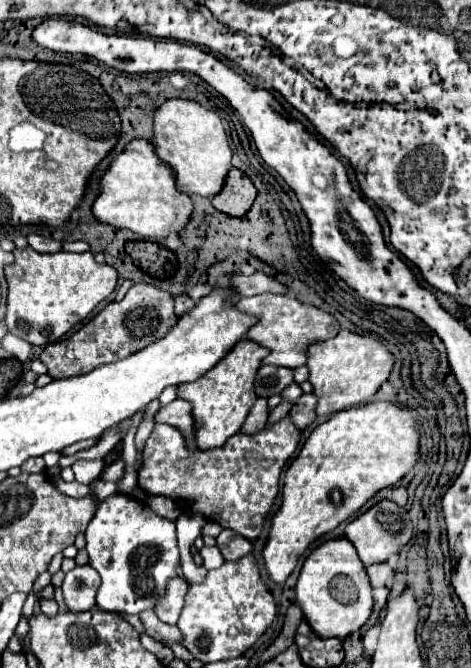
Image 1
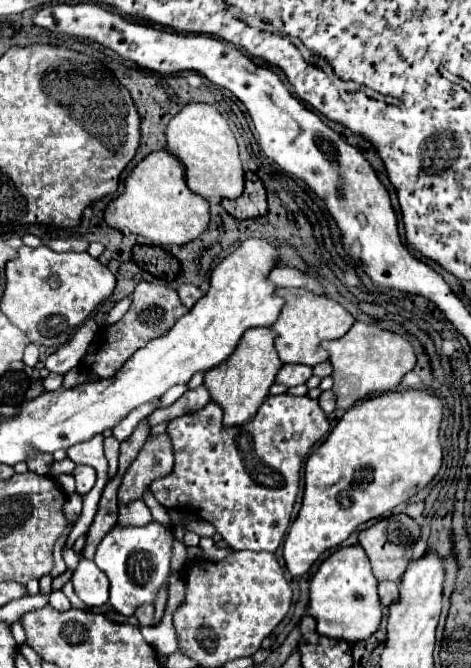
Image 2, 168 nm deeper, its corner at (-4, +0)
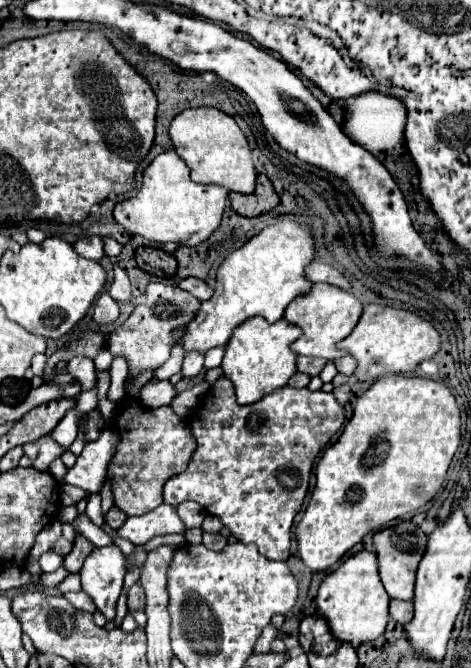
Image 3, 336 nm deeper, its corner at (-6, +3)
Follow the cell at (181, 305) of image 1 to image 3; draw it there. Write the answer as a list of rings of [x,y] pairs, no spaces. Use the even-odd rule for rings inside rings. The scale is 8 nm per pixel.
[[[186,278],[186,280],[180,280],[180,284],[178,284],[182,290],[186,290],[186,292],[190,292],[192,296],[196,296],[200,302],[202,300],[208,300],[210,296],[212,296],[212,288],[204,282],[204,280],[200,280],[200,278]]]

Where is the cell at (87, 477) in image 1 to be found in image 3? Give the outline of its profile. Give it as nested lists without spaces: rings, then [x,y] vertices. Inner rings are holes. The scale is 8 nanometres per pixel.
[[[114,428],[102,430],[98,440],[88,442],[84,446],[76,464],[68,470],[64,482],[82,488],[88,494],[100,492],[106,478],[108,464],[112,460],[112,452],[116,452],[118,440],[120,440],[120,432],[116,432]]]

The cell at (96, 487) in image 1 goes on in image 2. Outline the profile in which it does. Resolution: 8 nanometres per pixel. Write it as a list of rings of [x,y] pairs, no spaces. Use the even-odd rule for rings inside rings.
[[[134,501],[128,507],[120,507],[118,527],[144,527],[150,521],[154,521],[154,517],[144,501]]]

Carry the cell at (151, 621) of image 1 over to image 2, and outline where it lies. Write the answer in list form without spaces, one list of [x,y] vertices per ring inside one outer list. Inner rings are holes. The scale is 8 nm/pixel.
[[[152,603],[140,605],[134,615],[140,621],[140,625],[152,625],[152,621],[154,621],[154,605]]]

